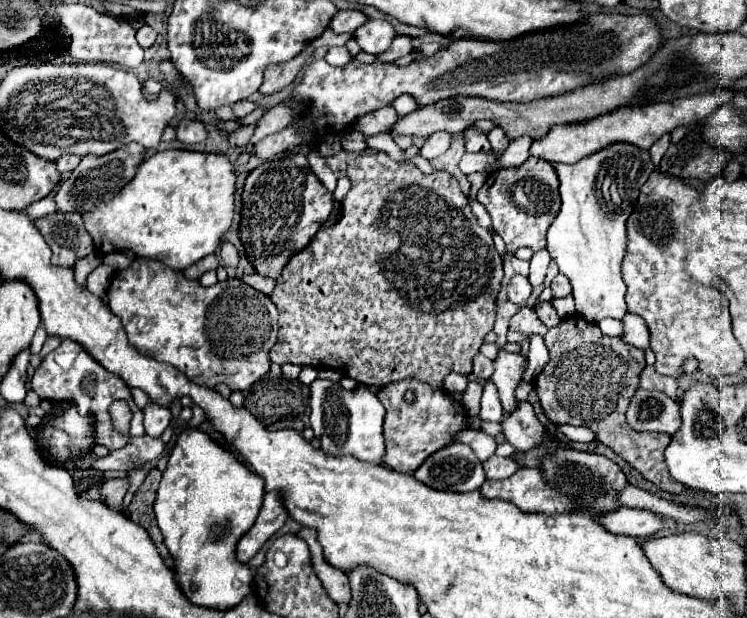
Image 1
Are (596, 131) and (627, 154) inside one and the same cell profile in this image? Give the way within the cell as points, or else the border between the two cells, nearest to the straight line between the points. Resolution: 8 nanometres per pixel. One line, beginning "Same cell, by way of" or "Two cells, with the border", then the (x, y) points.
Two cells, with the border (551, 164), (575, 164), (587, 155), (591, 155), (591, 153), (616, 142), (632, 143), (641, 149), (649, 150)

